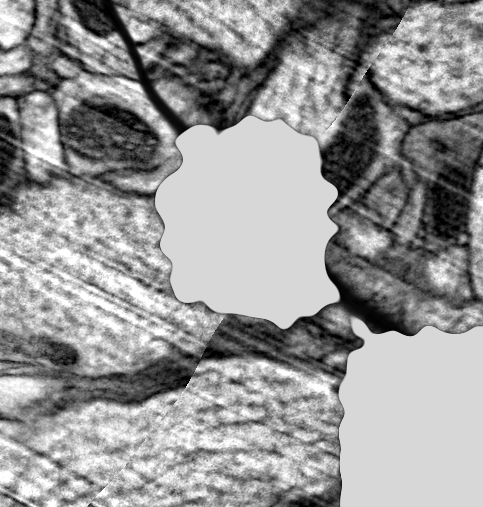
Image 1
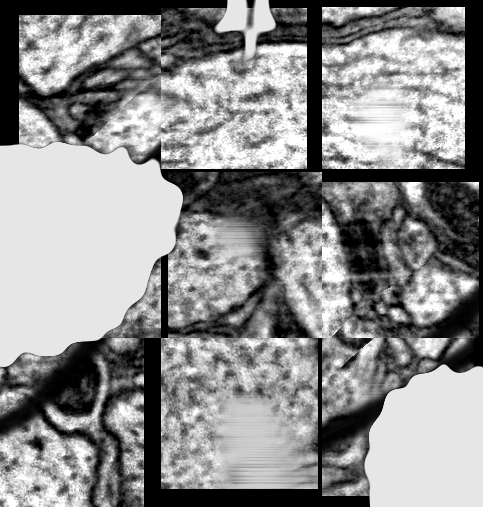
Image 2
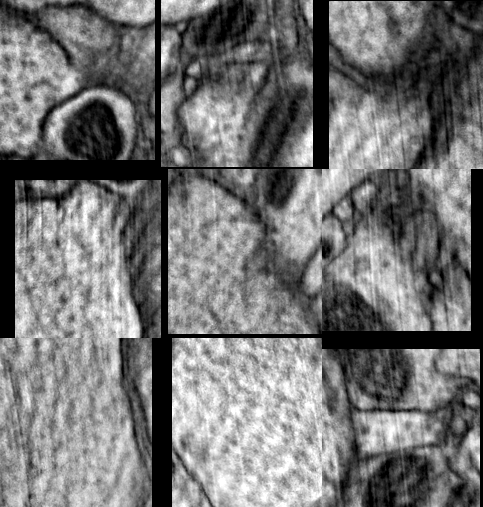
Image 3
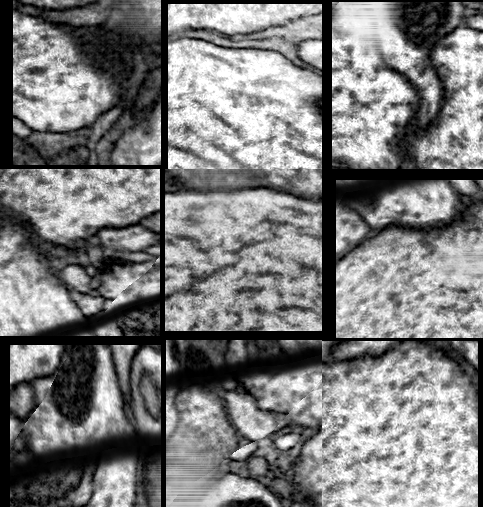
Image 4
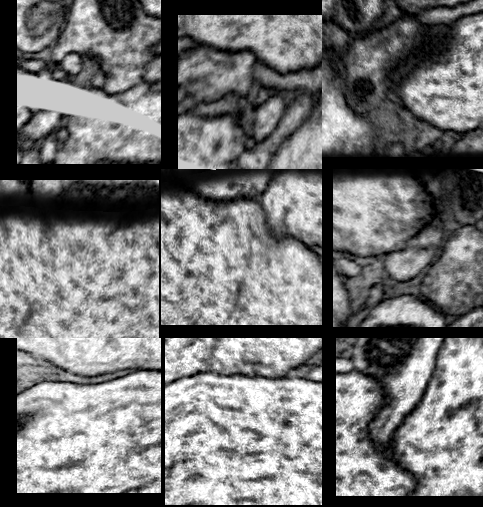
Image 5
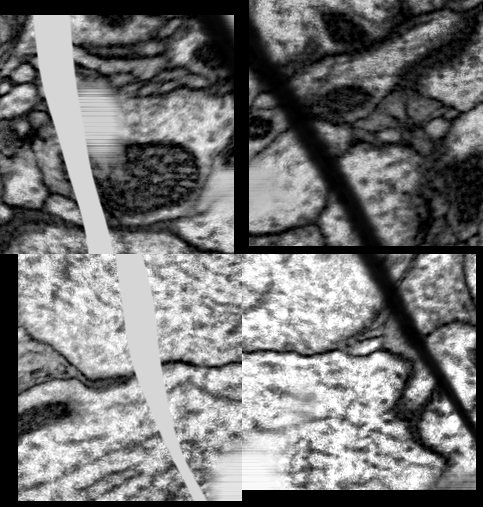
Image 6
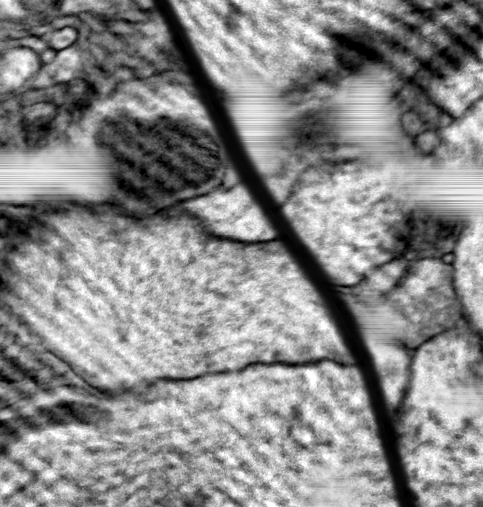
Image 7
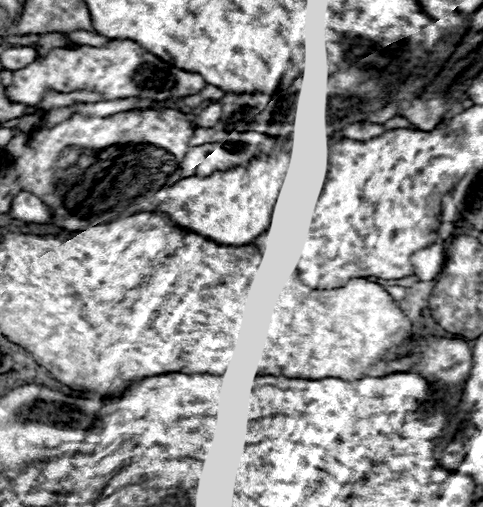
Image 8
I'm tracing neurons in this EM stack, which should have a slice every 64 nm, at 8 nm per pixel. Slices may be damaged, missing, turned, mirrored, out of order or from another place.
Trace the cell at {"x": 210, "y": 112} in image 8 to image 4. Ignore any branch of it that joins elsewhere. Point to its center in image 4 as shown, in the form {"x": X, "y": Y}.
{"x": 74, "y": 276}

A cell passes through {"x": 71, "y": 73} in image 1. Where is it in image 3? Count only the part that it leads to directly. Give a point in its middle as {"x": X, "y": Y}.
{"x": 471, "y": 399}

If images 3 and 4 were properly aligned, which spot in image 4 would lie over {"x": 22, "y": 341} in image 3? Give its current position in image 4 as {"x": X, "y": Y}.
{"x": 255, "y": 303}

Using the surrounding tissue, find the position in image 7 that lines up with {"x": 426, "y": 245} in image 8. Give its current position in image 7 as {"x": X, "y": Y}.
{"x": 387, "y": 263}

